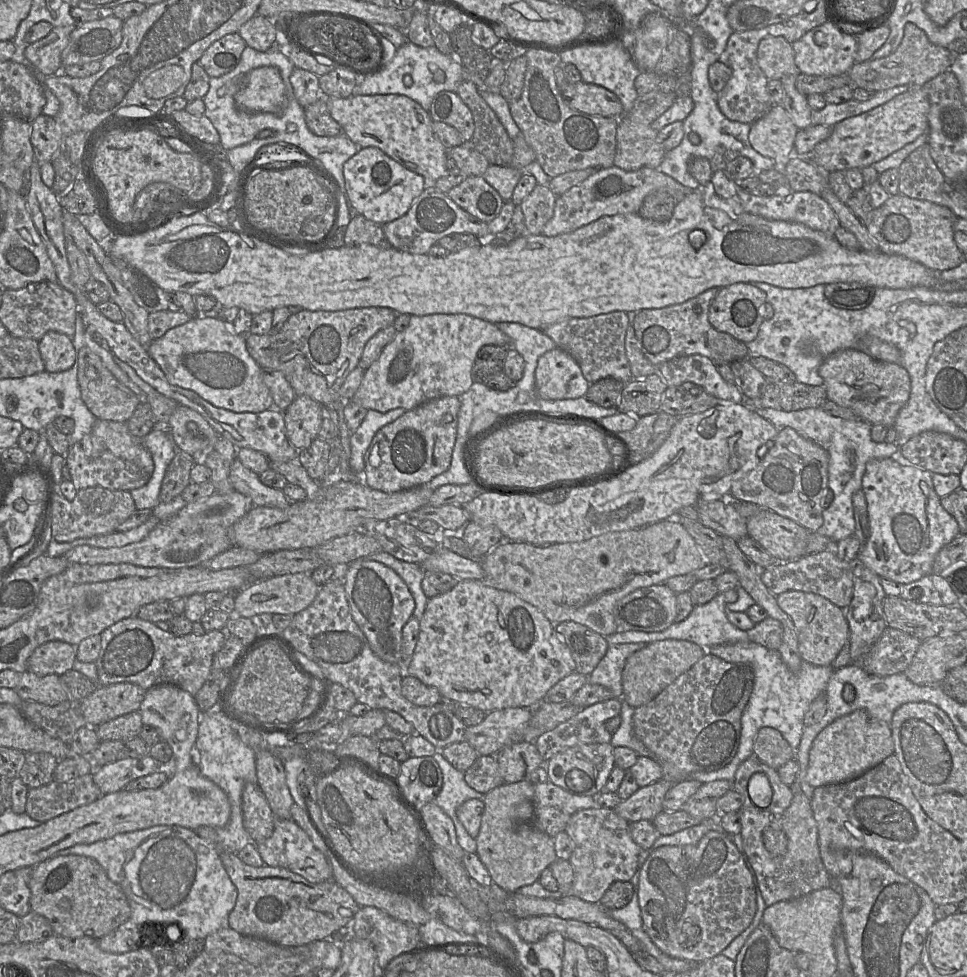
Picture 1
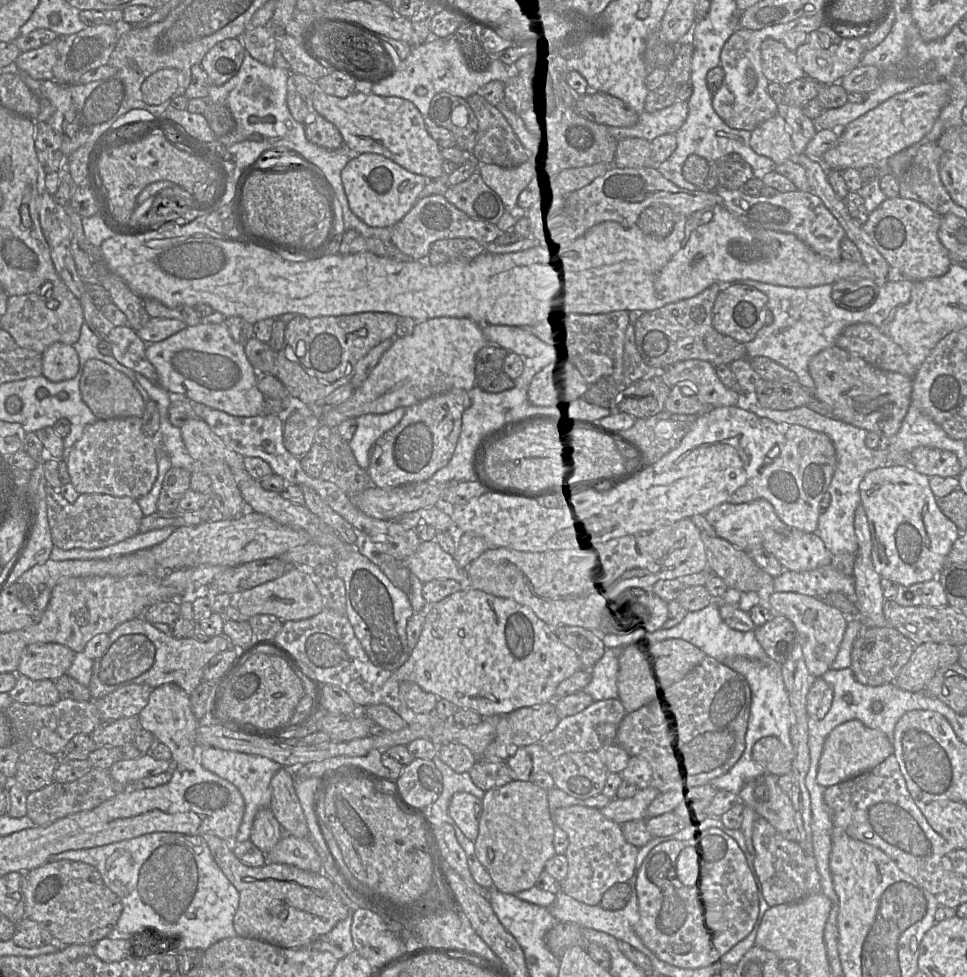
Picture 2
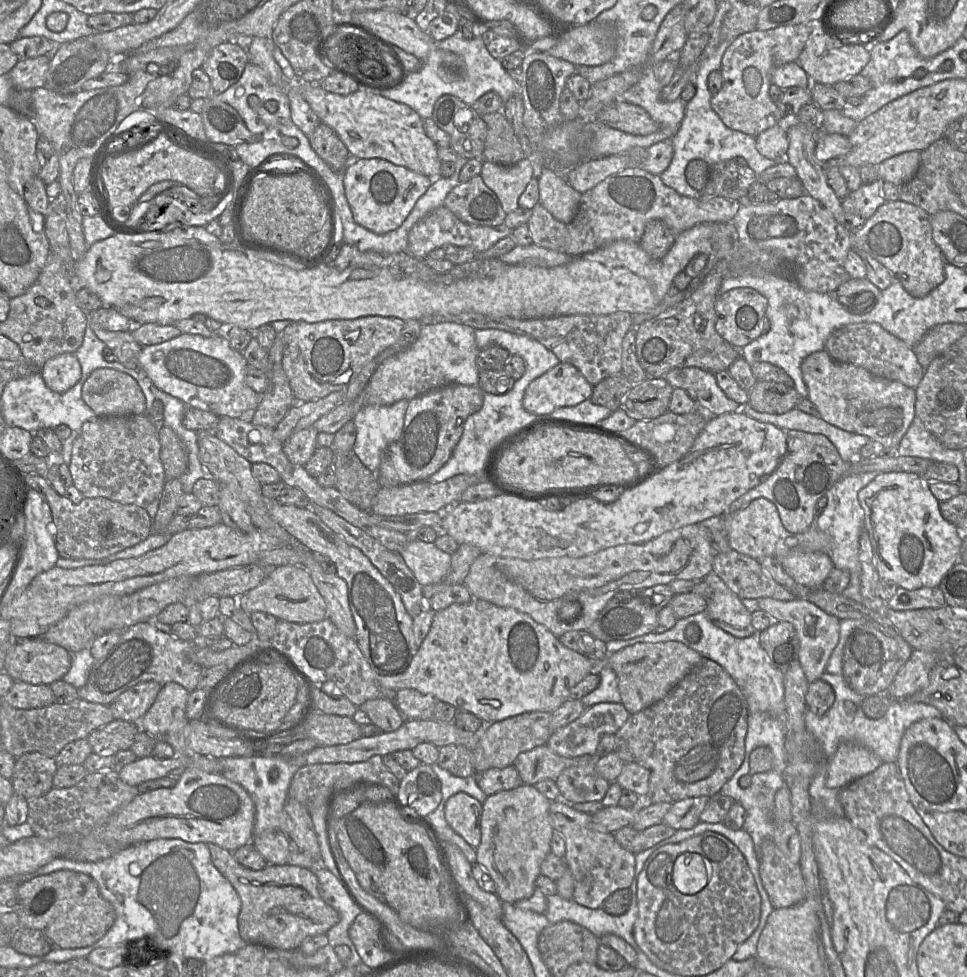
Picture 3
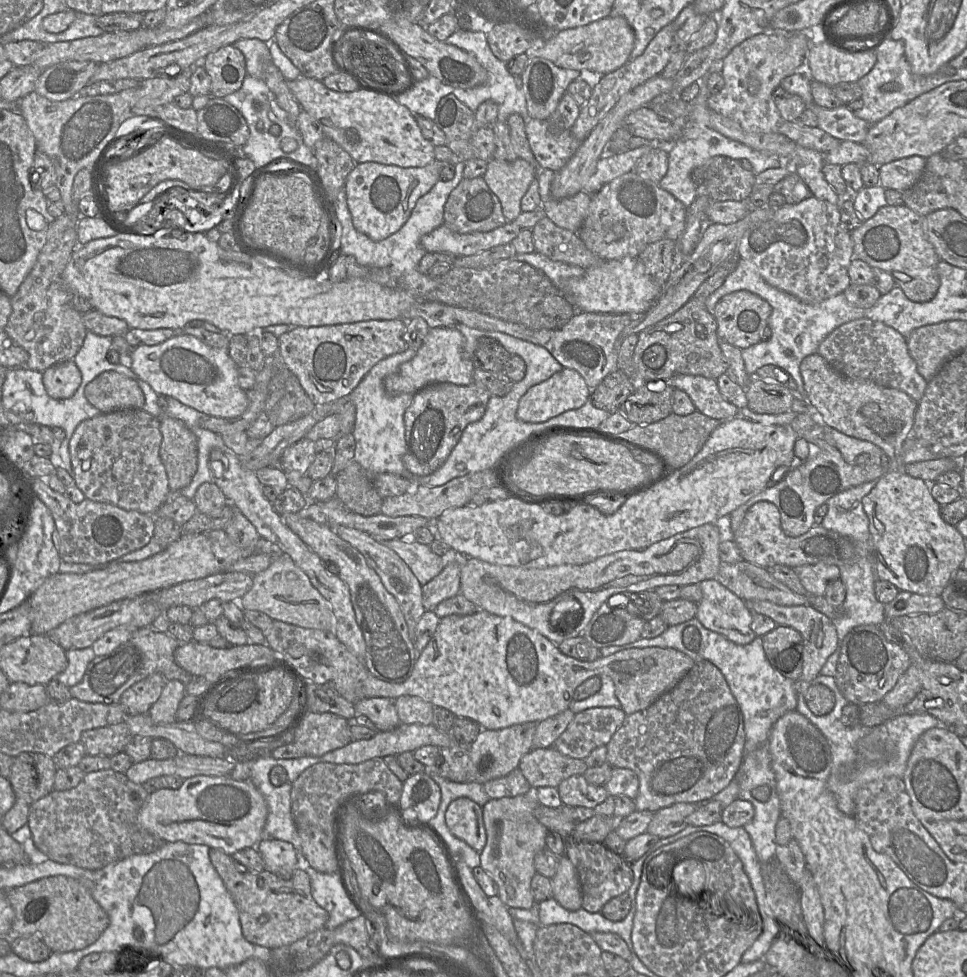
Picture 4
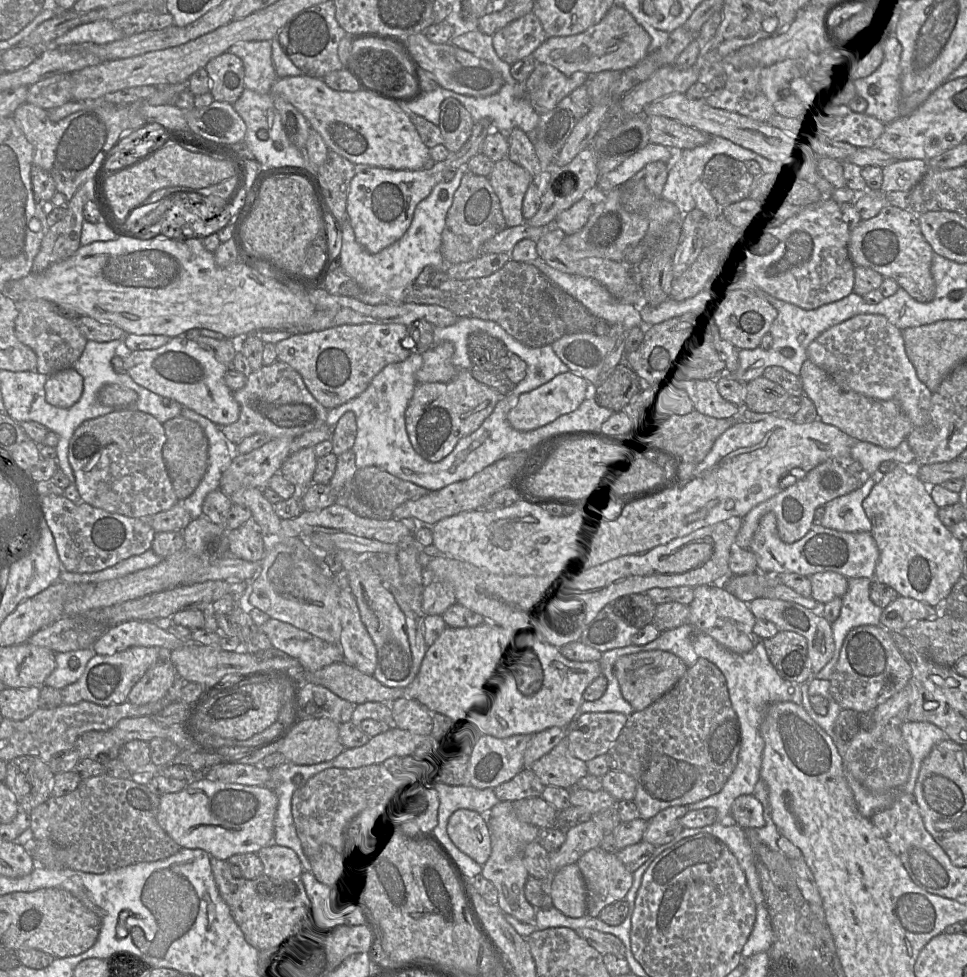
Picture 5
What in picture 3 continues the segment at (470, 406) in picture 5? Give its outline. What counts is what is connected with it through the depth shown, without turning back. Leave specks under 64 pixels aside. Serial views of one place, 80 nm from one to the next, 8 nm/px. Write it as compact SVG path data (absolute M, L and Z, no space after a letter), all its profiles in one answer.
M447 385L410 400L402 434L388 446L381 462L380 487L427 481L437 472L451 457L462 436L465 420L481 409L484 393L478 385Z

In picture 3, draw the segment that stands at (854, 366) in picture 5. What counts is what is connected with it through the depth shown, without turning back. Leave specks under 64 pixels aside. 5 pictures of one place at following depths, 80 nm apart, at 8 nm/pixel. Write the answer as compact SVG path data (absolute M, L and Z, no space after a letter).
M874 322L852 323L834 330L825 342L824 350L838 362L862 367L875 376L899 381L913 389L923 379L925 368L919 364L913 348Z

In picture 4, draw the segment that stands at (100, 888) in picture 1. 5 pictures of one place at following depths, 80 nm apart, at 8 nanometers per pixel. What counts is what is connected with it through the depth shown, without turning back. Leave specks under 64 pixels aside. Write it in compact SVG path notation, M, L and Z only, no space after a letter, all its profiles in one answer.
M59 875L49 876L7 891L14 910L9 940L38 936L52 952L84 949L98 940L109 925L109 917L80 881Z

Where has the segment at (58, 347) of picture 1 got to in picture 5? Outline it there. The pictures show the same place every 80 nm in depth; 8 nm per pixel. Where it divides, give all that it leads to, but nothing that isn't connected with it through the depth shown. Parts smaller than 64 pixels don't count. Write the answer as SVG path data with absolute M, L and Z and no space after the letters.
M73 367L58 371L45 383L46 400L55 407L69 408L80 399L83 386L83 377Z

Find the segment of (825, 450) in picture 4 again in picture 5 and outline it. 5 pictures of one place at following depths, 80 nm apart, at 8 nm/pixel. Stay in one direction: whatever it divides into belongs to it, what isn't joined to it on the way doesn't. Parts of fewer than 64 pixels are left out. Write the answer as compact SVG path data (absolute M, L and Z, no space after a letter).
M827 460L808 471L804 478L793 485L782 489L770 499L758 504L742 518L741 527L737 532L735 543L743 549L749 545L761 517L767 512L773 512L777 518L779 537L785 543L793 543L803 538L813 525L815 510L828 501L848 494L863 485L854 475L846 470L846 465L836 460Z

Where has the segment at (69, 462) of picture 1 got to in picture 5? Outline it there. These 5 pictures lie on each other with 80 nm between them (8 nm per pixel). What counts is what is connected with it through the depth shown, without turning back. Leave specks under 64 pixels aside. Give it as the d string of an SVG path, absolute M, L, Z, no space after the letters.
M133 408L84 421L68 446L68 459L83 502L130 518L147 518L171 509L179 500L162 456L165 441L163 425L154 416Z

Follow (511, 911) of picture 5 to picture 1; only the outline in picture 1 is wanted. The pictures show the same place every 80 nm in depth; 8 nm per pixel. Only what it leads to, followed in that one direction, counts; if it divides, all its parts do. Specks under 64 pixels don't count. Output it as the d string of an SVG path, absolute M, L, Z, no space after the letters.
M522 780L502 784L487 792L482 799L484 809L479 833L475 838L475 853L492 882L508 893L536 882L540 873L557 859L554 838L532 829L516 831L517 823L531 820L534 812L533 797L534 785L528 780Z

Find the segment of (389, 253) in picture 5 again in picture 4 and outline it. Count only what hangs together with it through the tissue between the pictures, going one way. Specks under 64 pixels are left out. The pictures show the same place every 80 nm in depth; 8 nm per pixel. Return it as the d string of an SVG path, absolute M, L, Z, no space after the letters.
M459 161L455 165L455 175L450 181L439 180L428 193L420 197L406 223L397 232L379 242L371 240L365 234L355 229L347 206L344 185L344 188L338 193L337 199L334 202L336 218L342 226L341 253L346 256L353 256L360 265L365 267L388 268L389 270L396 270L401 273L411 273L418 270L420 260L427 253L422 247L420 240L424 235L429 234L443 224L445 204L450 193L463 179L465 162Z

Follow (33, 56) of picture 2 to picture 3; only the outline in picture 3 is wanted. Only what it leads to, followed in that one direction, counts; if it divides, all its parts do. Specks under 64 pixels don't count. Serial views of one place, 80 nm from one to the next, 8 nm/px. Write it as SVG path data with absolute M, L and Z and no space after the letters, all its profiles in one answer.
M50 56L19 60L9 72L12 83L17 89L34 90L45 85Z

